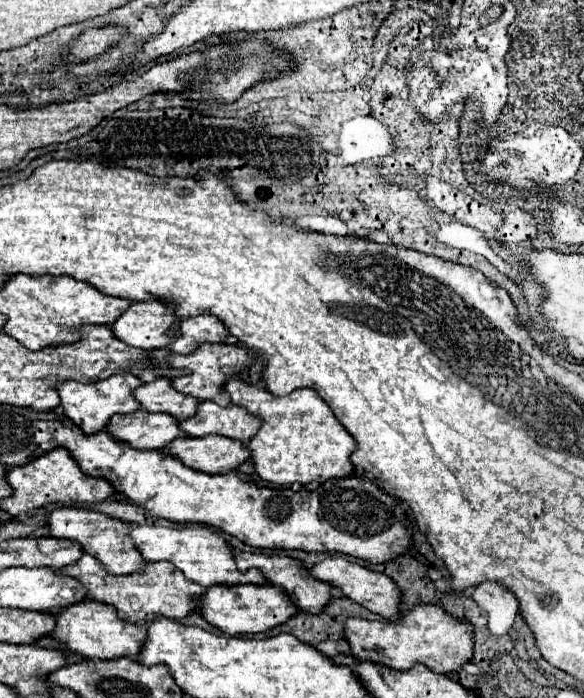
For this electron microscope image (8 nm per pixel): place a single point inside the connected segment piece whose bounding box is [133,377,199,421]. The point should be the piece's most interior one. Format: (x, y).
(158, 396)

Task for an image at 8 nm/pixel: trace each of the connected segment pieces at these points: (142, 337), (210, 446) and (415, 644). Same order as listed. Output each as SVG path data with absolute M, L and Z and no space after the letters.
M143 301L143 303L131 303L129 309L111 325L111 331L117 339L125 341L127 345L139 349L155 349L155 347L167 347L173 341L177 323L179 319L173 315L171 305L161 301Z
M209 435L209 439L179 437L167 443L161 451L175 459L183 459L183 465L195 471L203 471L211 475L229 473L245 459L249 459L247 445L221 435Z
M415 605L411 611L401 615L397 621L369 621L361 617L349 617L345 623L345 641L351 647L351 653L359 659L371 659L375 663L387 665L397 671L407 671L415 663L423 663L435 673L453 673L457 671L463 663L467 663L473 655L473 625L461 623L441 611L437 605Z

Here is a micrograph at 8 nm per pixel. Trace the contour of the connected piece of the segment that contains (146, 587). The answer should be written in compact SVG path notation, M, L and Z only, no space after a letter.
M83 553L77 563L61 567L59 573L65 573L77 579L85 587L87 599L113 605L117 609L119 619L127 623L135 623L135 625L151 621L155 615L163 615L169 619L181 619L195 609L195 603L193 603L195 595L201 595L205 591L201 585L187 581L183 573L167 561L145 563L143 571L135 571L129 575L113 575L113 573L107 573L93 555Z

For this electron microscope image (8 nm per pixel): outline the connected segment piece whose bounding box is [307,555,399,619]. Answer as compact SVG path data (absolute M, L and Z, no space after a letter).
M333 555L333 557L327 557L325 561L313 565L307 569L309 575L313 575L315 579L321 579L325 583L329 583L331 587L339 589L345 597L353 599L355 603L363 605L365 609L373 611L373 613L379 613L381 617L385 619L397 619L397 603L399 603L399 589L397 585L393 583L391 577L387 577L385 573L377 573L377 571L371 571L367 567L361 567L353 561L347 561L345 557L341 555Z

